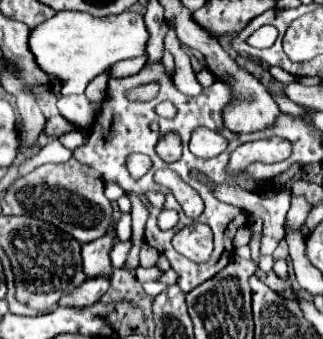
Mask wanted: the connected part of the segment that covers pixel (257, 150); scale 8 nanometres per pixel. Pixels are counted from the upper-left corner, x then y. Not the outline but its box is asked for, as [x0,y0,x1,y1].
[229,137,293,171]

